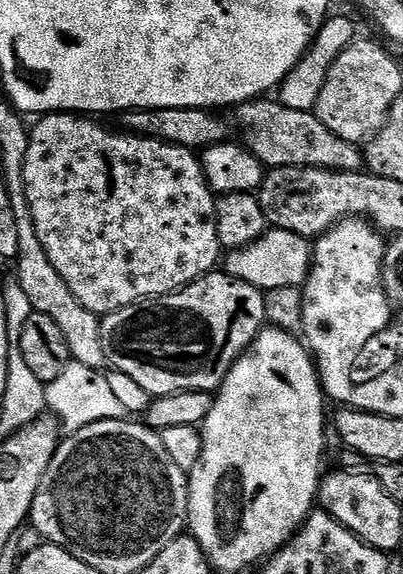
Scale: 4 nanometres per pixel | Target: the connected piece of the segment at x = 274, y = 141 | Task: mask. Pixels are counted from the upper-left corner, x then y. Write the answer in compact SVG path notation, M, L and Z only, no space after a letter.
M261 97L241 103L234 115L243 146L252 151L265 168L321 167L331 171L359 171L365 166L361 148L350 141L342 141L342 137L334 137L313 112L286 109L286 105L275 98Z

